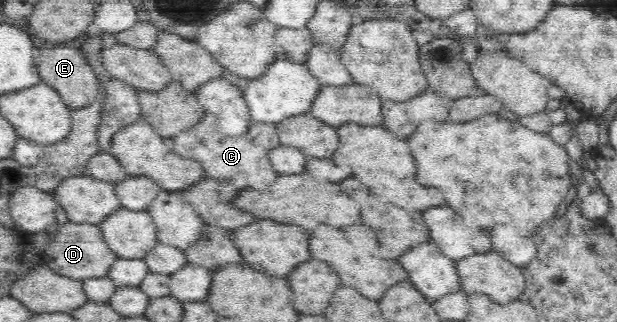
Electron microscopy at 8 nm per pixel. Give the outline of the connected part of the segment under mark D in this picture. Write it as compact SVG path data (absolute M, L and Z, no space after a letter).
M71 221L61 225L57 232L49 236L41 256L42 262L60 276L80 281L107 276L108 270L118 258L102 239L102 232L97 224L77 224Z

